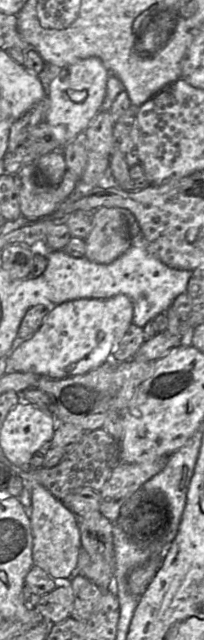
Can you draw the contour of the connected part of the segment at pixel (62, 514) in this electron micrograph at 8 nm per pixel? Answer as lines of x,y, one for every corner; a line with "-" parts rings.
31,480
34,564
55,580
69,582
77,571
78,556
82,549
76,515
35,480

